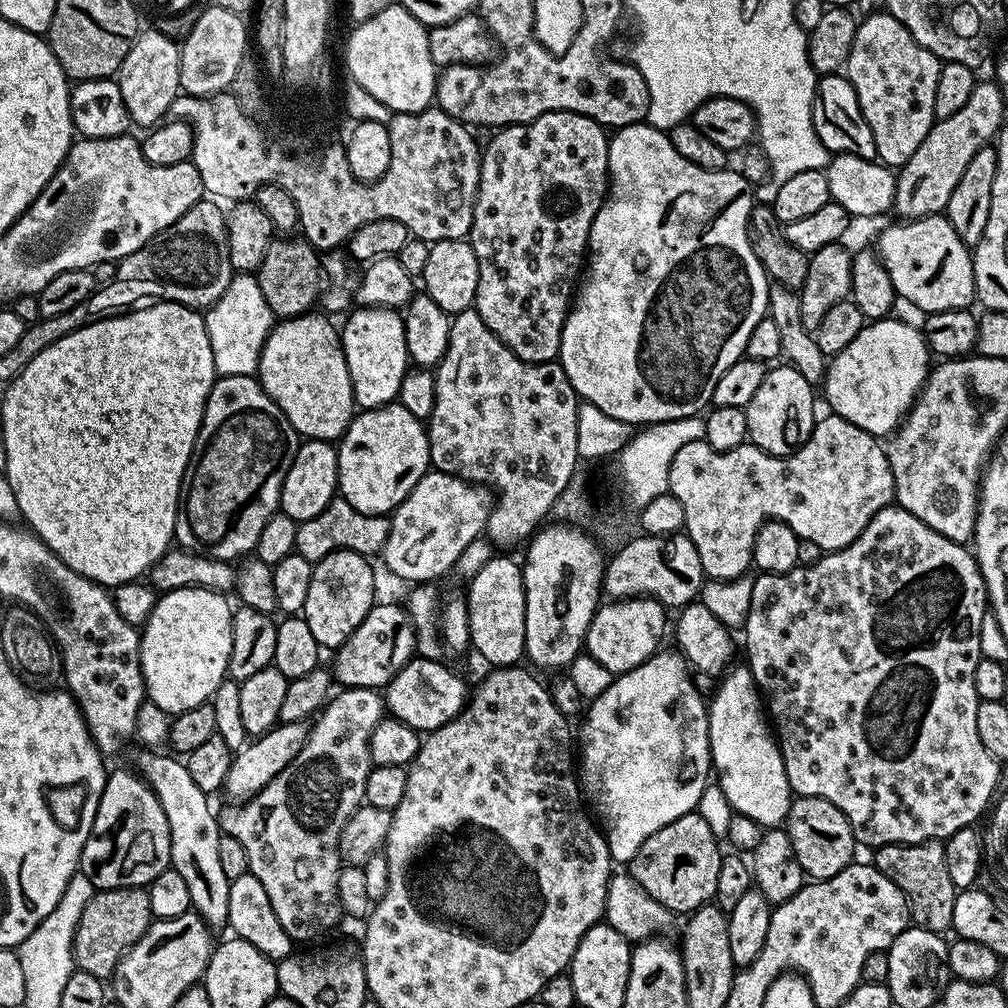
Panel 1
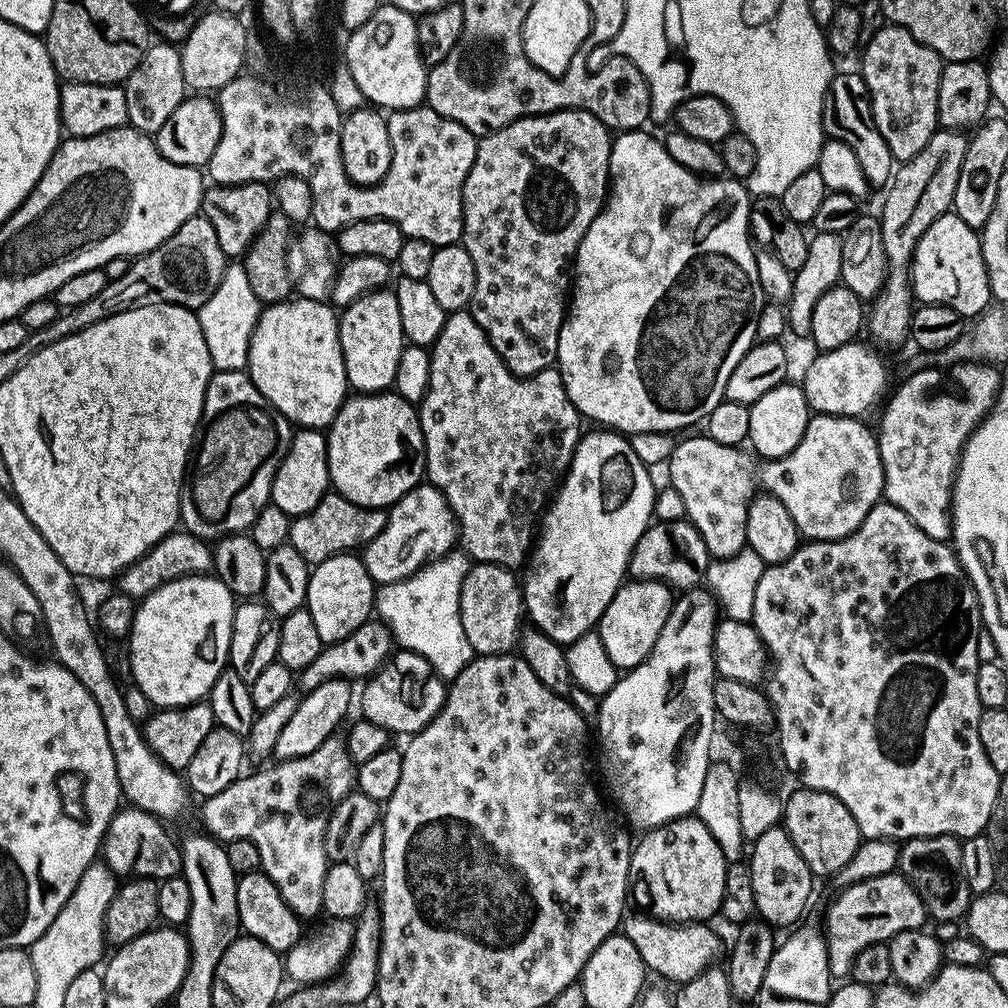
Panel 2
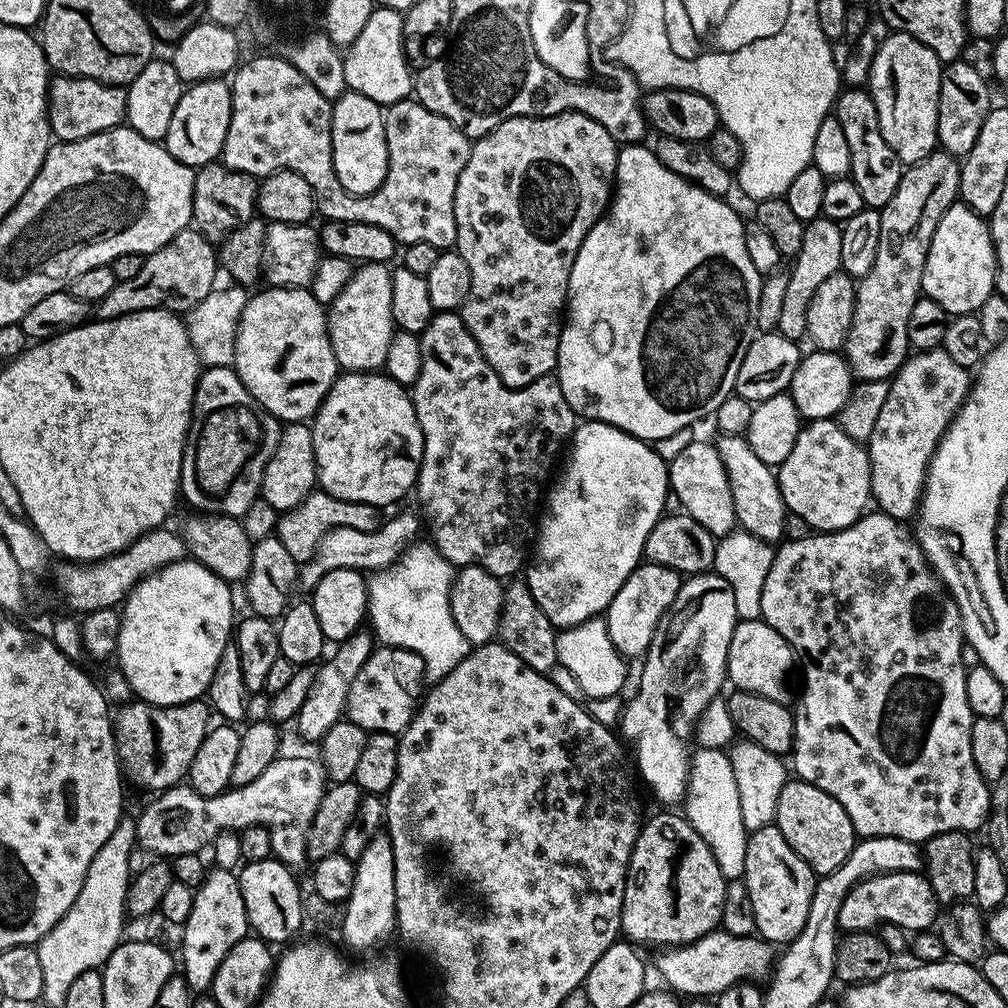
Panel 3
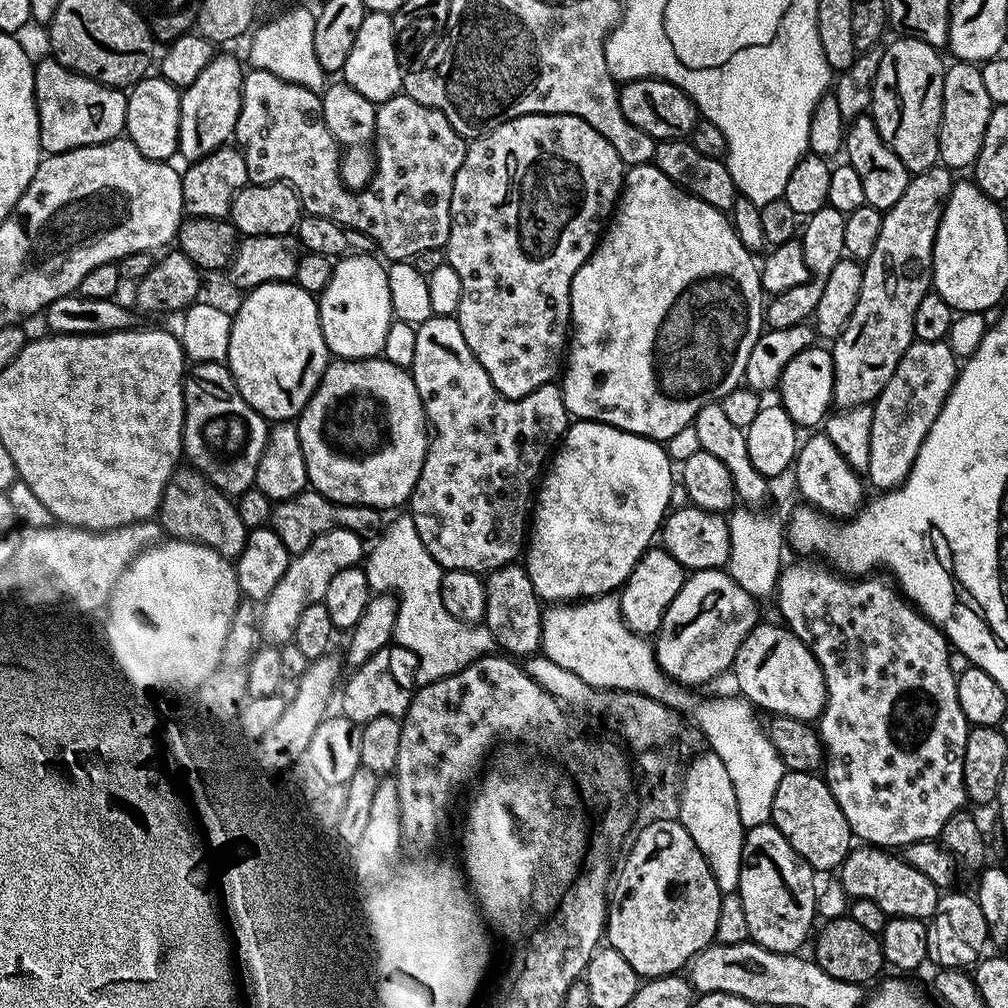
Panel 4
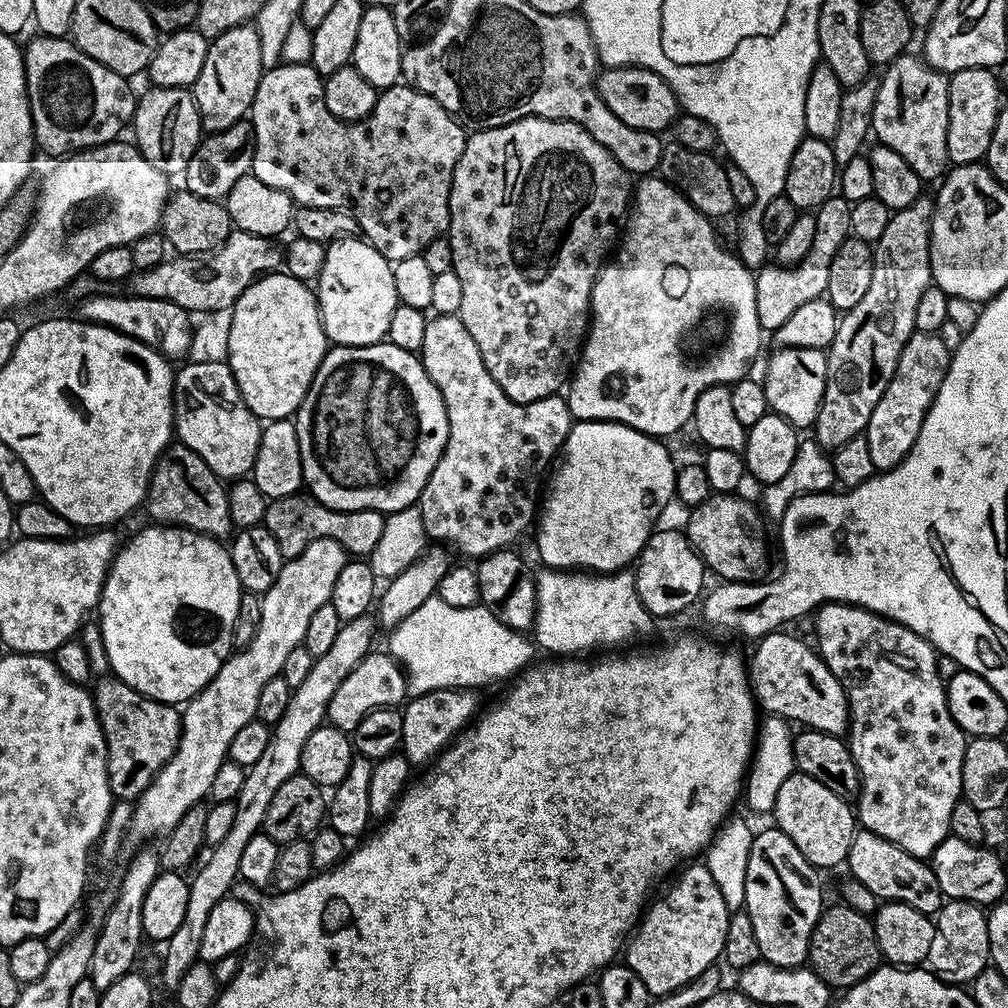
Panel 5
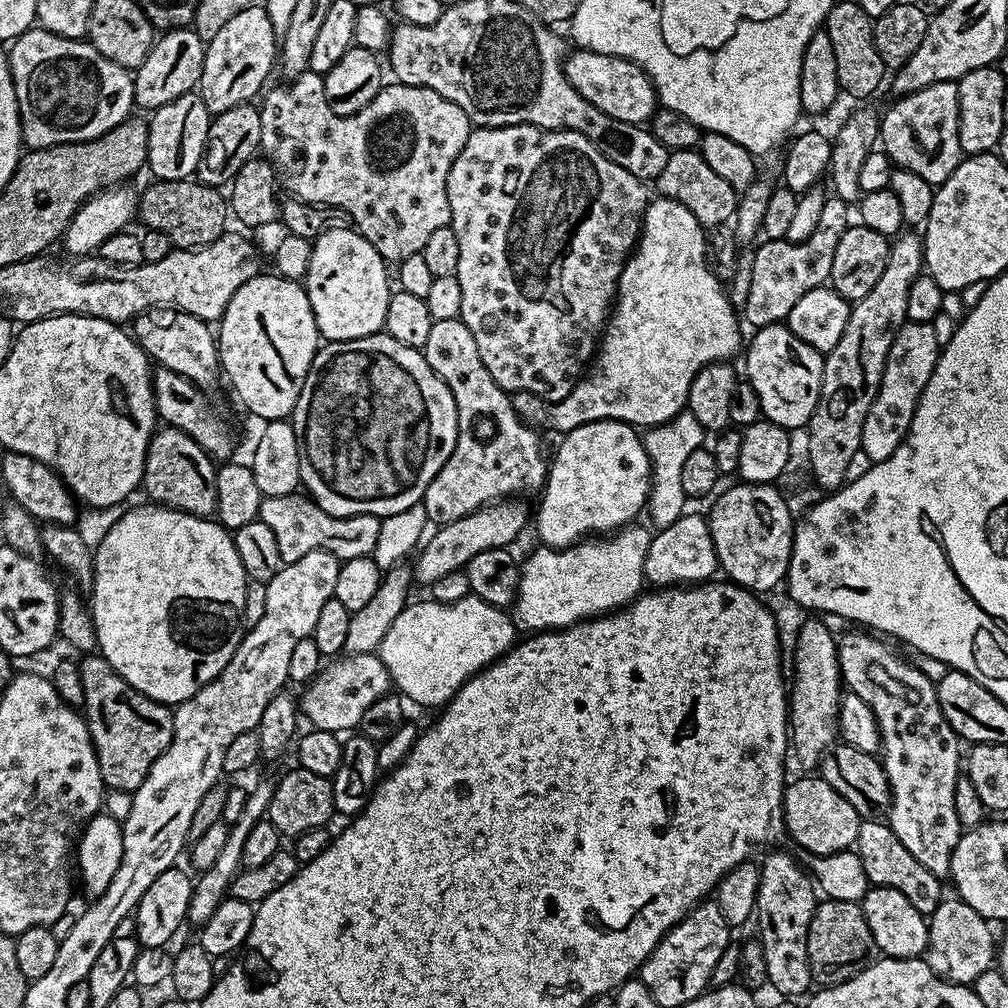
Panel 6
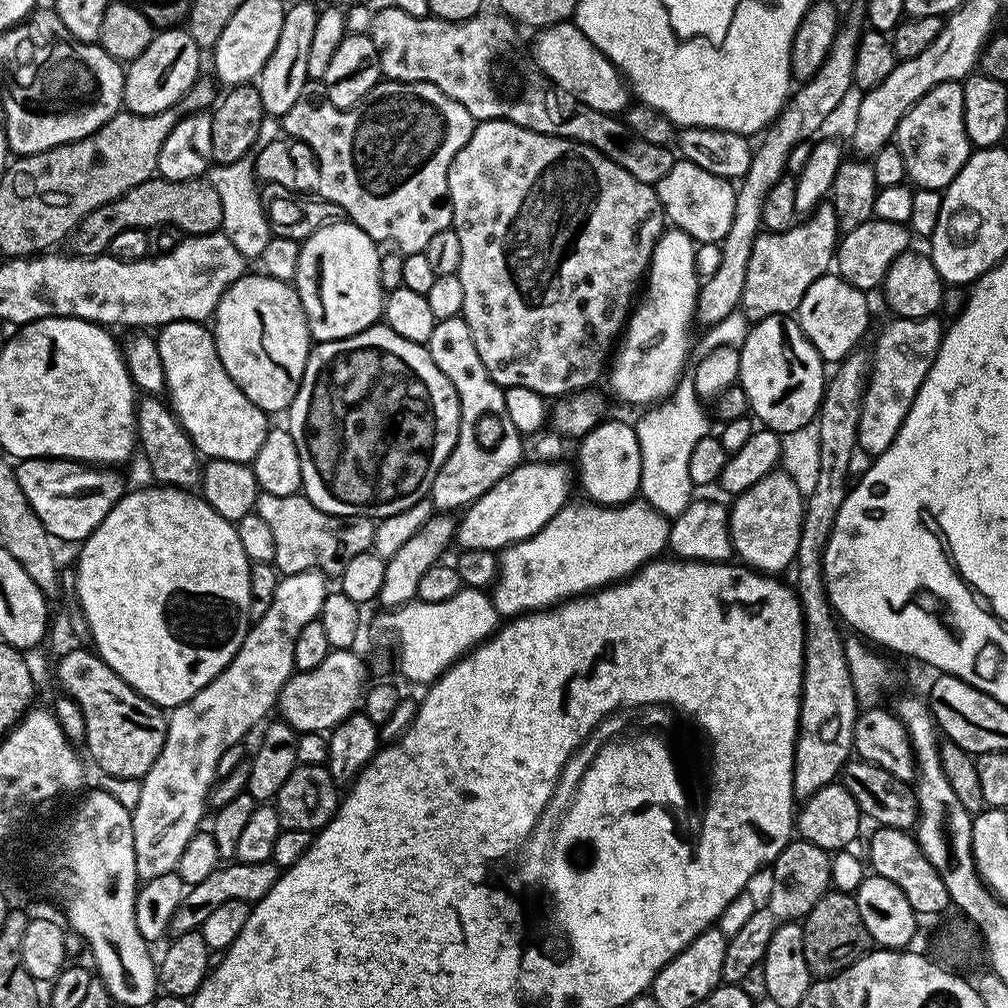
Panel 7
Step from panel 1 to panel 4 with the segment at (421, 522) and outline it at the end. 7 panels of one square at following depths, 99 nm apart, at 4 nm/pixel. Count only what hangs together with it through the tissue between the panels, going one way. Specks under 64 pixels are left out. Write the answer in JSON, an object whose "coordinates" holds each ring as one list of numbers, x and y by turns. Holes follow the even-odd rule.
{"coordinates":[[339,528,314,538,314,542,310,542,310,546,302,550,302,554,289,559,286,574,278,578,278,586,274,586,268,599,263,601,262,611,258,616,261,637,272,644,287,645,294,634,294,626,298,626,298,618,302,618,302,610,306,610,306,606,321,603,334,574,357,567,365,556,365,541,361,540,358,534,354,534,354,530]]}

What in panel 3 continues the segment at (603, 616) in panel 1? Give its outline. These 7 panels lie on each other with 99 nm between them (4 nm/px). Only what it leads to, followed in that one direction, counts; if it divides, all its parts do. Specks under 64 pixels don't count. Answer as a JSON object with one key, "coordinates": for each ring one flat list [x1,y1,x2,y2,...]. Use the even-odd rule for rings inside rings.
{"coordinates":[[644,562,629,571,626,582,622,582,620,589,612,593,612,601,606,609,610,642,614,642,621,656,640,658,647,653,662,618,668,614,668,608,678,594,681,583,681,573,667,568,664,564]]}

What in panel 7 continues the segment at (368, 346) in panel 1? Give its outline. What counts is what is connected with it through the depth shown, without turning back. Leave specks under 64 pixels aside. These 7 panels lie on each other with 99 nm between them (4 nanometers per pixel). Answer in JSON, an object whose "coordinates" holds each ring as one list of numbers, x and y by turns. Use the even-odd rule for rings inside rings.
{"coordinates":[[337,222,322,226,300,245,294,287,308,319,308,334,313,341,341,340,372,327,381,319,386,292,381,288,379,262,382,255,377,241,371,240,358,225]]}

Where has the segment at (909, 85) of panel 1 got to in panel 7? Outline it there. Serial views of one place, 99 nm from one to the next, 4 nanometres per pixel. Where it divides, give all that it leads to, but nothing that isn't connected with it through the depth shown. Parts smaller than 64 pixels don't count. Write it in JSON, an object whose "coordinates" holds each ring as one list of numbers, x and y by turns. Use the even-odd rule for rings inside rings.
{"coordinates":[[947,80,941,84,935,84,905,114,902,122,898,122,894,142,898,150,902,150,902,162,906,162,908,171,907,179,917,189,947,188,950,182,954,182,962,166,966,166,968,157,973,151,964,121,963,83,959,80]]}

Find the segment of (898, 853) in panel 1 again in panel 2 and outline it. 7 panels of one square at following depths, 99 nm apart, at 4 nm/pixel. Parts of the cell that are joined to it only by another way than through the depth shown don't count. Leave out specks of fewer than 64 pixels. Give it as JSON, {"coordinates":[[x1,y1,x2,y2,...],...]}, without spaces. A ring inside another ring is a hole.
{"coordinates":[[919,836,905,840,899,845,901,876,912,883,914,890,922,898,924,911,936,920,956,920,965,915,974,894,966,886,962,874,961,841,954,836]]}

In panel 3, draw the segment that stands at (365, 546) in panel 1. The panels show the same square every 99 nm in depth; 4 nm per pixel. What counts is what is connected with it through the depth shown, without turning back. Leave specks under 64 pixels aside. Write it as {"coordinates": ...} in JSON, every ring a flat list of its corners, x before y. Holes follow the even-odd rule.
{"coordinates":[[313,490,305,500,298,502,298,506,279,513,274,535,282,542,282,546,286,546,286,551,290,553,290,558,294,558,296,565,302,566,310,558,314,558,314,550,318,550,318,542,322,542,322,538,326,538,330,530,349,528,373,532,384,525,386,516,385,513,380,512,383,511,374,504,350,502,342,498,334,498,323,490]]}

